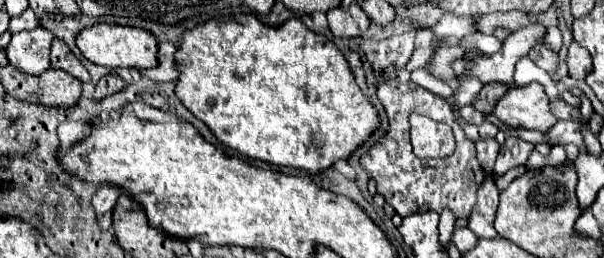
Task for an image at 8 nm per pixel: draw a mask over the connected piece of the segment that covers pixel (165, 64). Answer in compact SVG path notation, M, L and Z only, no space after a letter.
M161 43L159 45L159 53L157 53L157 61L159 65L153 67L153 69L139 69L139 73L151 81L157 81L157 83L163 83L163 81L175 81L177 79L177 71L175 71L175 59L173 59L173 53L175 53L177 45L173 43Z

